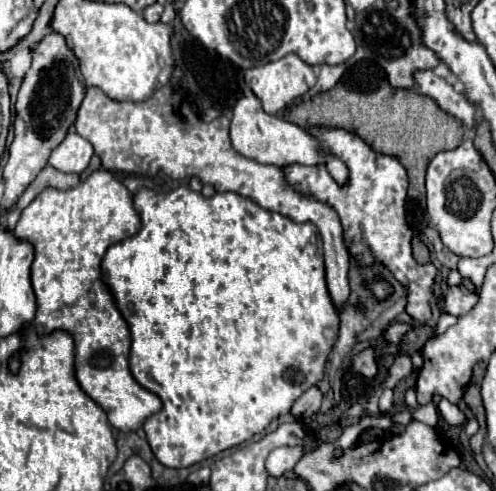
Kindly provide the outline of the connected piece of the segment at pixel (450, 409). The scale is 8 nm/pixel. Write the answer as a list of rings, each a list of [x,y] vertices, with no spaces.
[[[441,399],[439,403],[439,415],[449,423],[449,425],[465,425],[465,415],[461,413],[461,409],[445,399]]]

